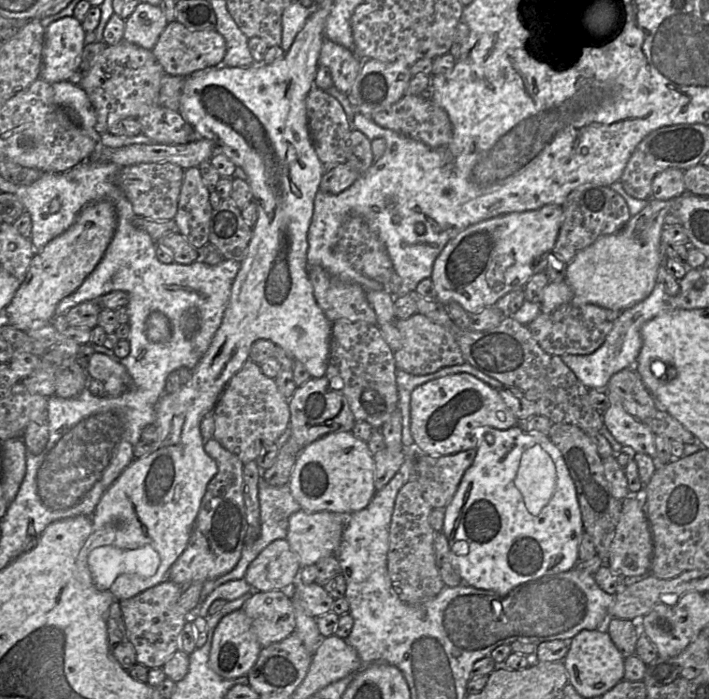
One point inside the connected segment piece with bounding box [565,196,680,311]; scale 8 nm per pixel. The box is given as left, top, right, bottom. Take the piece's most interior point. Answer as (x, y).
(617, 271)

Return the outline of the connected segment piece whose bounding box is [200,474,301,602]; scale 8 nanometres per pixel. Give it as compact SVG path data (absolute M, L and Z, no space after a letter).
M262 474L258 480L258 497L260 503L260 518L261 518L261 534L253 544L244 544L241 552L241 557L237 565L227 574L216 579L208 580L204 583L200 595L200 602L204 601L207 596L218 586L232 580L239 580L245 577L246 571L250 563L266 548L270 543L278 539L286 539L288 533L288 521L293 513L301 509L299 503L295 500L291 493L289 485L280 487L271 486L268 484Z

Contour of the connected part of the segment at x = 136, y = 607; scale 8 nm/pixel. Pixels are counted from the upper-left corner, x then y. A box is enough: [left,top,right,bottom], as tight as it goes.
[119,580,187,668]

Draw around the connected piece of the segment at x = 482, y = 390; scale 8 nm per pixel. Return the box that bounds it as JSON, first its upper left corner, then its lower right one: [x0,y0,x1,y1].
[411,373,519,456]

